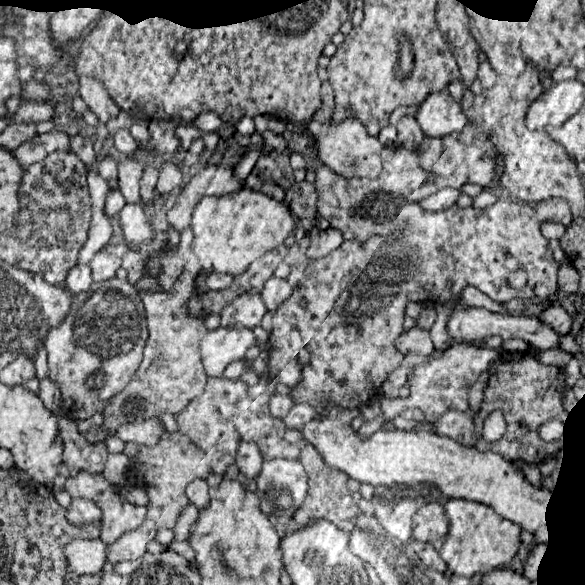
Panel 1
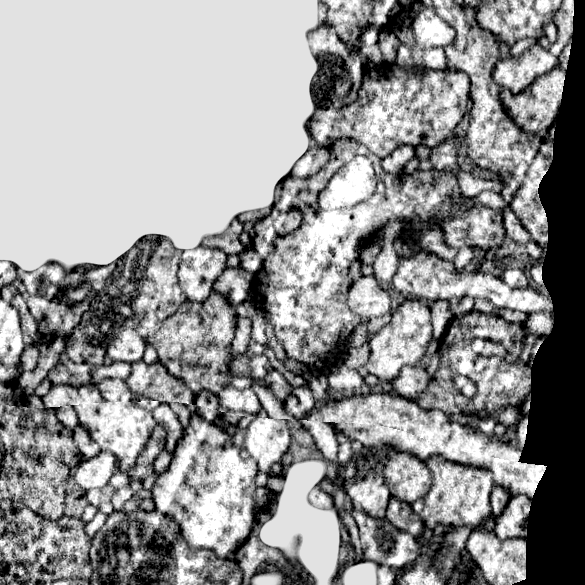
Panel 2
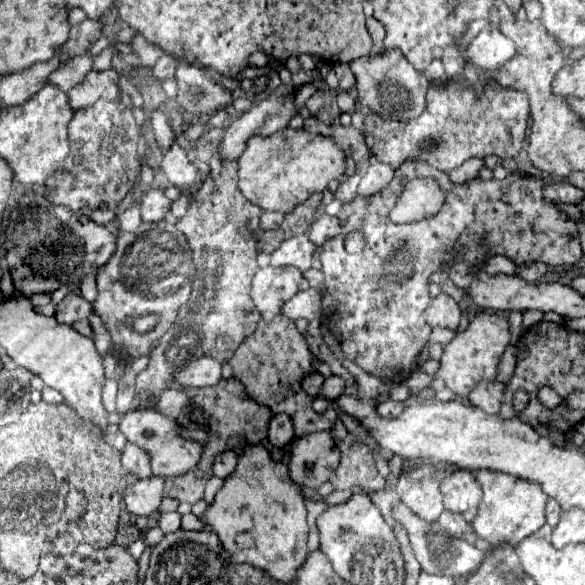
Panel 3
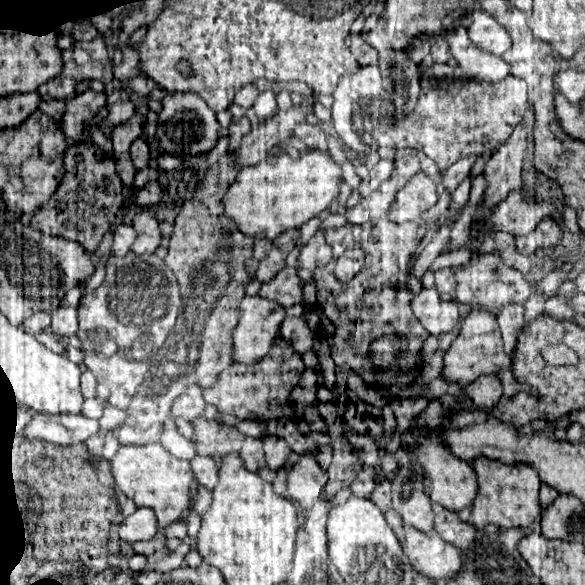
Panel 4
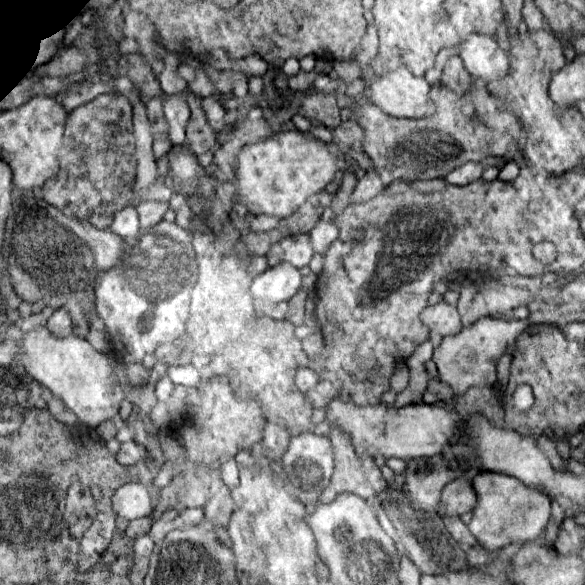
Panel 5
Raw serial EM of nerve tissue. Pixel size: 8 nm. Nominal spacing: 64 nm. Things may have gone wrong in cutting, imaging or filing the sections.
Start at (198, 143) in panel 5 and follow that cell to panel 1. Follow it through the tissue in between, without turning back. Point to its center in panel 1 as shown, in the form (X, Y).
(148, 181)

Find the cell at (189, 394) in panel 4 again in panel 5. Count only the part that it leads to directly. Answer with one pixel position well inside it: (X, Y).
(182, 375)

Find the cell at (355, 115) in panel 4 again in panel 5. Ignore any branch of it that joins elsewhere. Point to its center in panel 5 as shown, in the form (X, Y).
(399, 94)

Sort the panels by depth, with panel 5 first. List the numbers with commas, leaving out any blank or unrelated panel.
5, 1, 3, 2, 4

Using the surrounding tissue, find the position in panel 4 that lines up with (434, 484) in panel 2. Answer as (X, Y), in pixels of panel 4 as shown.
(480, 493)

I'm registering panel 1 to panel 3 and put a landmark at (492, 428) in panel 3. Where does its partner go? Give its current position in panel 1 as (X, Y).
(464, 455)

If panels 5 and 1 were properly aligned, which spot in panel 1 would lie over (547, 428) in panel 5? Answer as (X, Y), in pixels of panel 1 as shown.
(519, 456)

